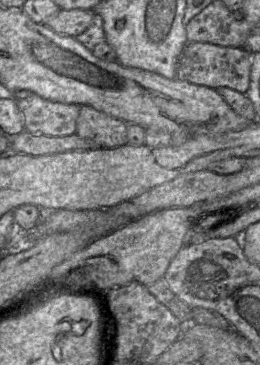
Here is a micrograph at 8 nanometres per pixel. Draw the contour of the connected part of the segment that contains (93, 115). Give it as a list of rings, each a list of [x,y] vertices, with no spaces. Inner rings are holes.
[[[89,105],[80,107],[76,134],[102,148],[128,144],[128,124]]]

